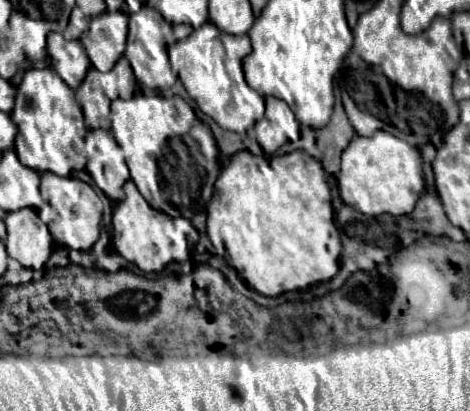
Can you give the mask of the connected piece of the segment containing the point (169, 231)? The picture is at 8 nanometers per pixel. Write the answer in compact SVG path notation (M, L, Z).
M133 181L125 183L125 199L113 213L113 245L119 255L135 263L145 273L159 273L171 261L187 261L198 240L199 232L189 219L169 217L155 205L147 203L137 187L133 187Z

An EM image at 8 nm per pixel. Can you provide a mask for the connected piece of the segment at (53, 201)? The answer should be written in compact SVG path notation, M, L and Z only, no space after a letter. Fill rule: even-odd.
M41 173L41 195L45 203L49 203L49 207L57 213L57 219L47 223L51 241L55 239L55 243L65 245L67 249L79 249L79 251L91 249L93 243L99 239L99 223L101 223L101 211L103 211L103 205L97 193L79 179Z

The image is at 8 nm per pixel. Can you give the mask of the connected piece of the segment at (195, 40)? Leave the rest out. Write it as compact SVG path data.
M205 23L189 37L179 39L168 48L171 68L185 85L189 97L221 129L235 133L245 133L249 127L255 125L255 121L263 119L265 113L264 98L253 91L243 77L241 59L249 51L249 35L229 35L219 31L213 23Z

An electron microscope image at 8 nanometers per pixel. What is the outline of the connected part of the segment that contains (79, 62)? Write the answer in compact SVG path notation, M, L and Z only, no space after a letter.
M61 33L47 35L47 53L51 67L71 87L77 89L89 69L89 57L79 41L67 41Z

